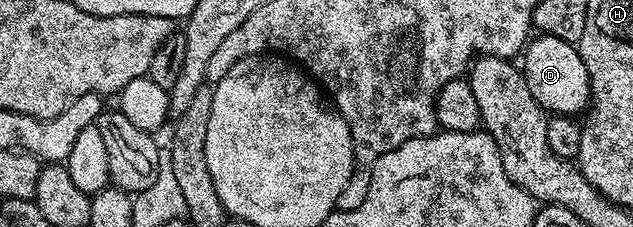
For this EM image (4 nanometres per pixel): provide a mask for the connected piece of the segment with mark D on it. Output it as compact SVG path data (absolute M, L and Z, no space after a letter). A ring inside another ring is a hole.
M539 34L527 42L521 59L522 76L528 81L528 89L532 92L532 97L536 97L536 101L542 106L543 111L551 116L578 117L589 108L588 69L584 69L584 61L575 44L560 41L560 37Z

